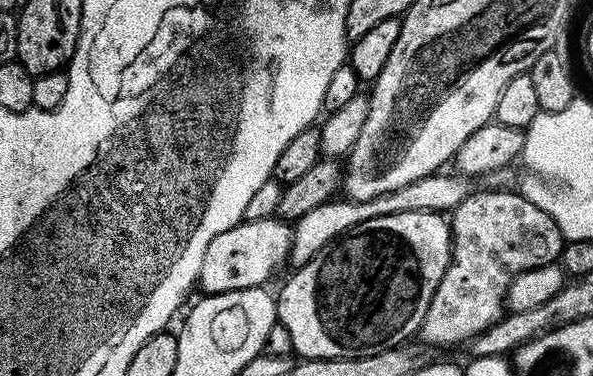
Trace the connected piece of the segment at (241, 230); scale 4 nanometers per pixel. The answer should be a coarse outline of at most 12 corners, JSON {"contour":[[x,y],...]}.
{"contour":[[277,217],[220,232],[200,264],[201,293],[266,281],[290,257]]}

